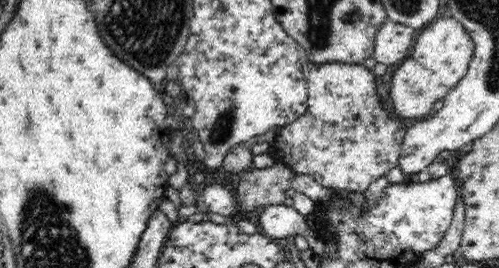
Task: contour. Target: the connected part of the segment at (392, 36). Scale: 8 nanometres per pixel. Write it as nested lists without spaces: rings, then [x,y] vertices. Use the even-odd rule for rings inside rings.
[[[387,21],[376,34],[372,56],[380,64],[394,64],[406,55],[412,46],[414,29]]]

